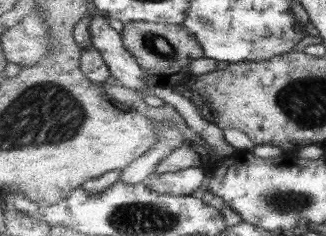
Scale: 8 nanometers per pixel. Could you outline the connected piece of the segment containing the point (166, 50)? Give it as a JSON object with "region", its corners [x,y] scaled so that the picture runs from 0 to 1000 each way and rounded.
{"region":[[[423,89],[380,110],[371,144],[387,212],[405,220],[423,267],[448,292],[454,352],[466,352],[466,364],[528,373],[558,356],[564,335],[592,322],[580,288],[583,267],[629,237],[613,178],[564,106]]]}

